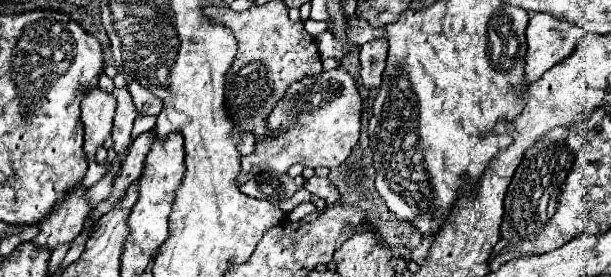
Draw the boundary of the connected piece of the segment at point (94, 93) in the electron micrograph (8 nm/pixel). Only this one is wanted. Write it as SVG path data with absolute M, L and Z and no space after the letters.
M100 87L88 89L80 103L80 121L84 123L84 151L88 157L110 137L112 115L116 111L114 93L106 93Z

